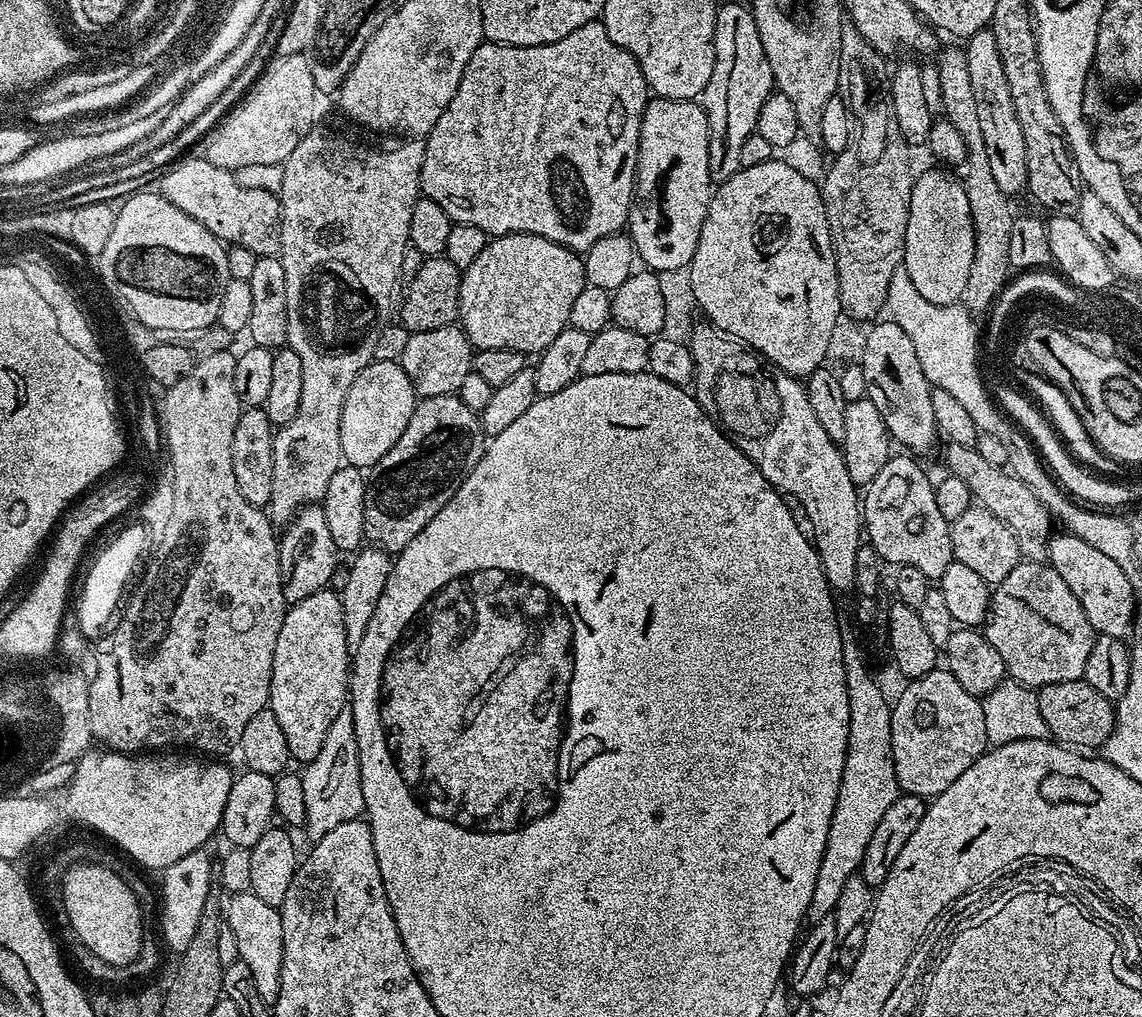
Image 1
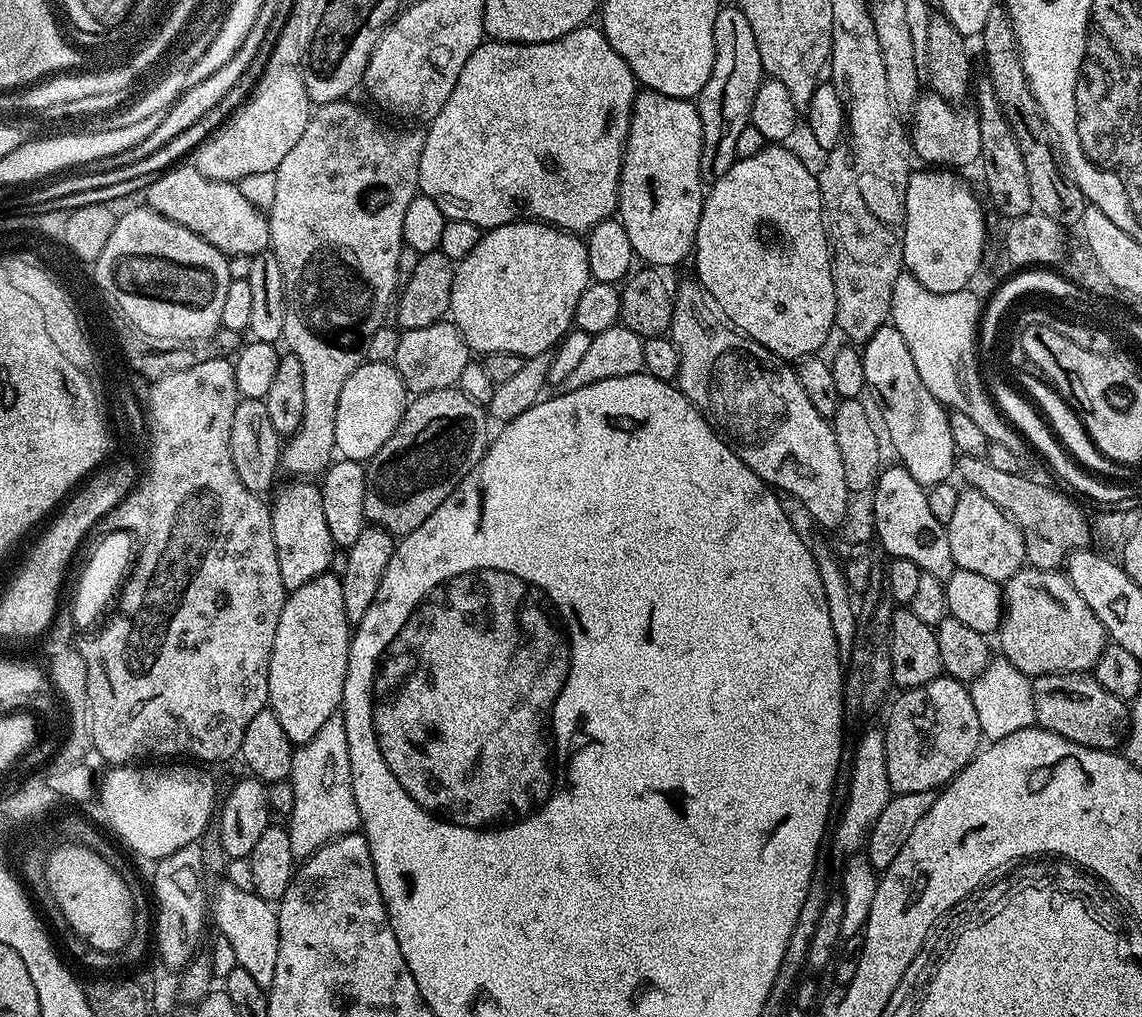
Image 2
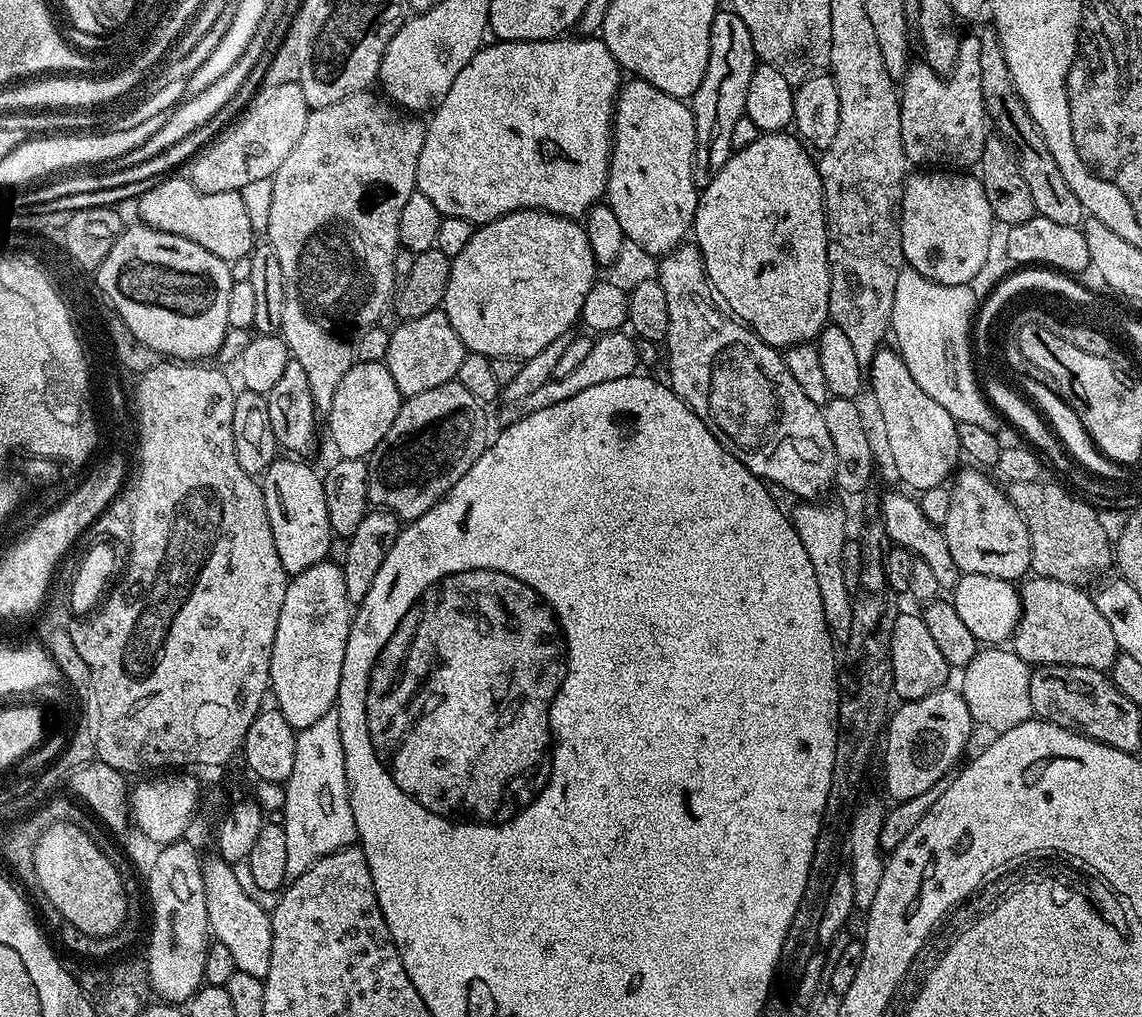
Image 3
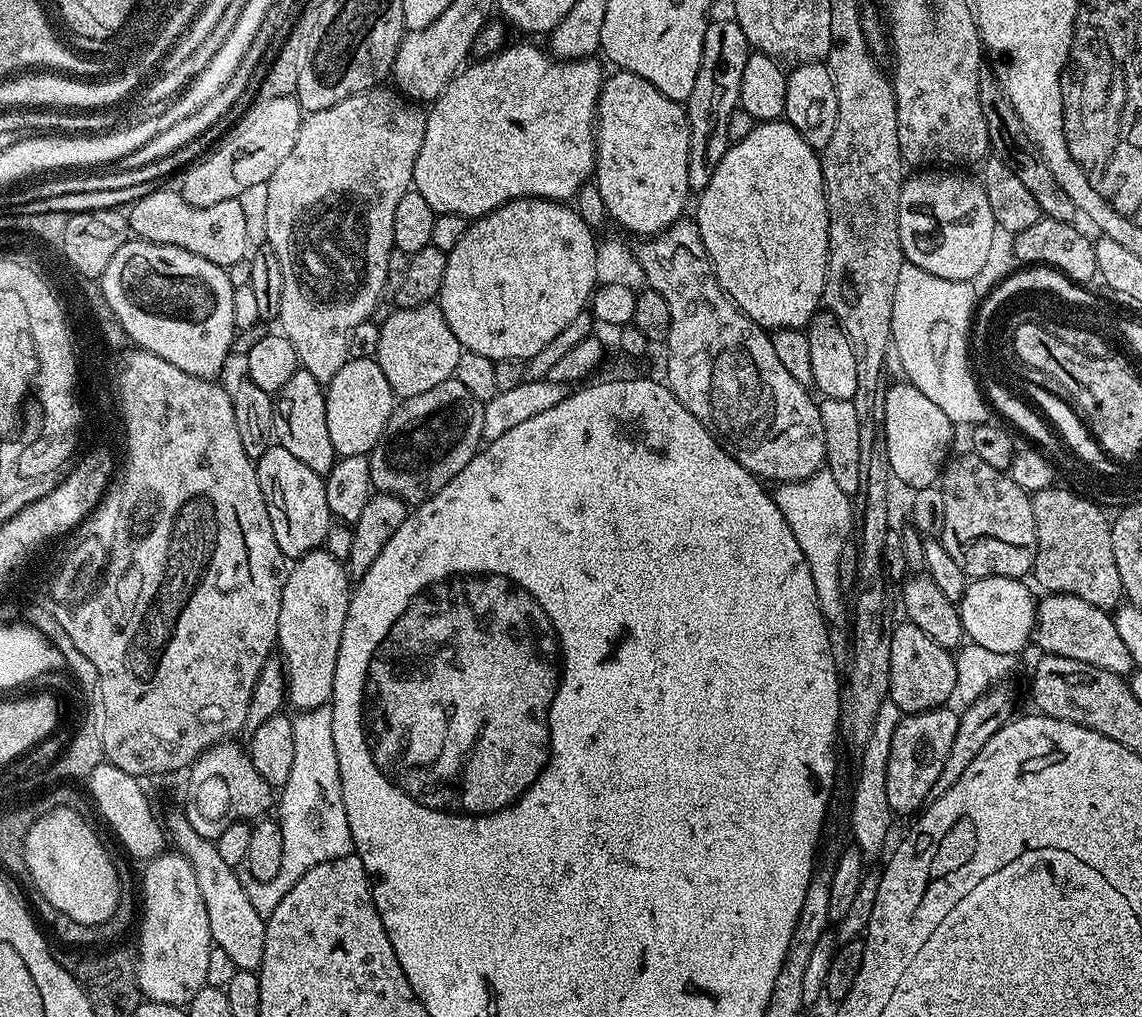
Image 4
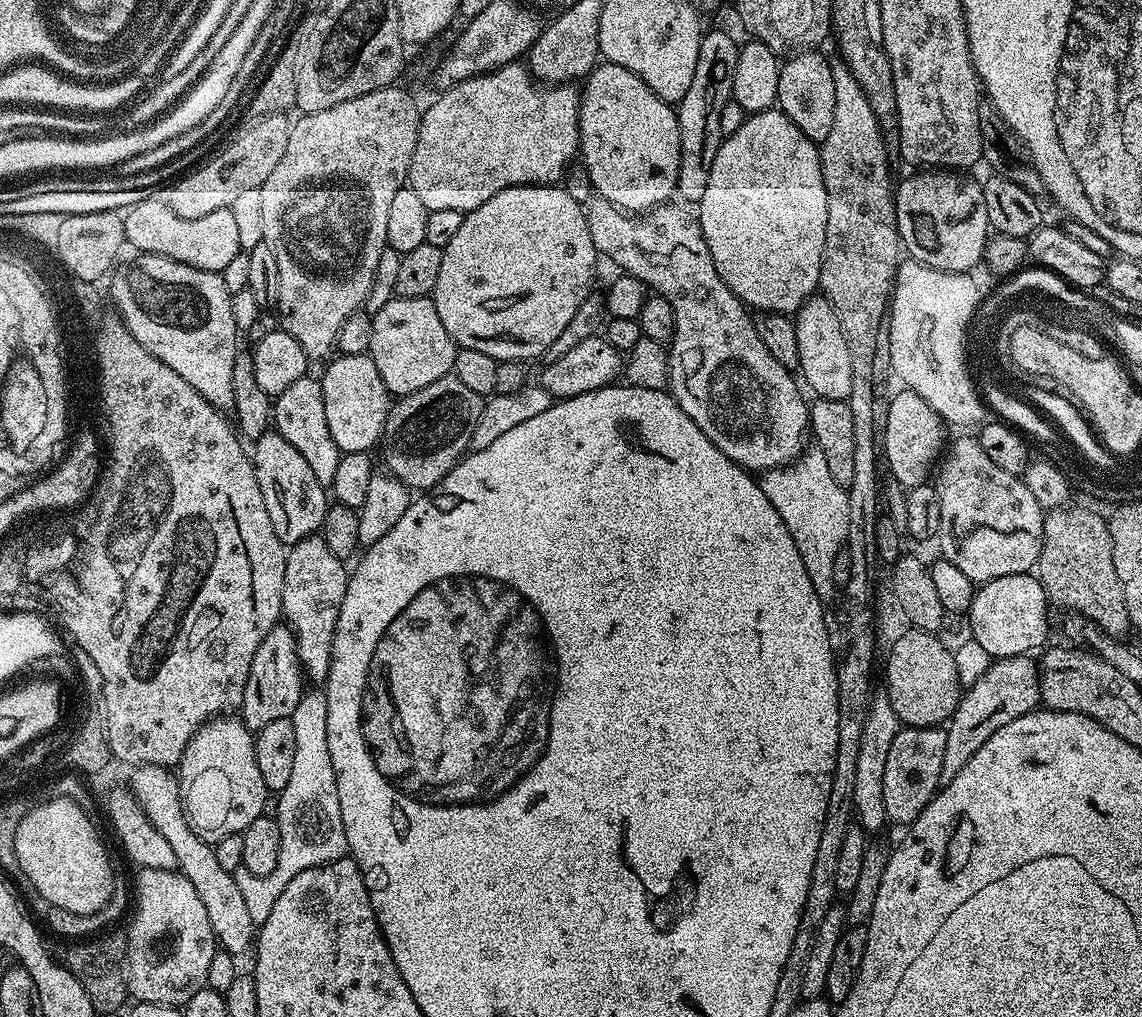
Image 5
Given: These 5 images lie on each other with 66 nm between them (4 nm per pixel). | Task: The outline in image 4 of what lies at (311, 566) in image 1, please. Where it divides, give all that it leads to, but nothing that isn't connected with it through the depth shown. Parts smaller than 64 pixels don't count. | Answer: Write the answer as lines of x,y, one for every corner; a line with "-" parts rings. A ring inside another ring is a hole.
273,446
262,454
260,460
255,461
258,482
262,486
262,498
266,498
266,510
270,514
270,530
274,530
274,542
278,542
278,550
289,561
295,562
301,556
321,547
328,536
328,531
334,525
334,517
330,506
326,506
326,486
324,477
314,474
299,458
294,458
290,450
279,446

